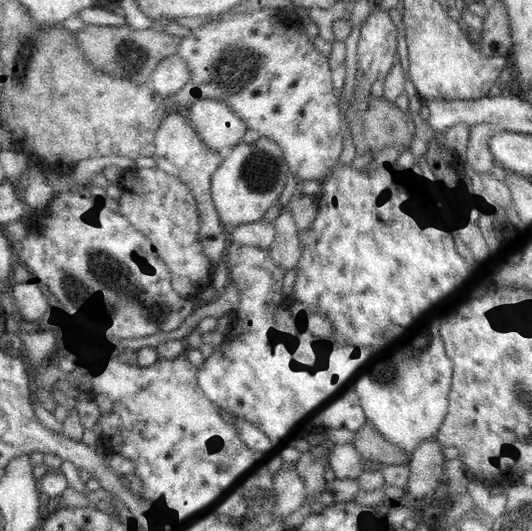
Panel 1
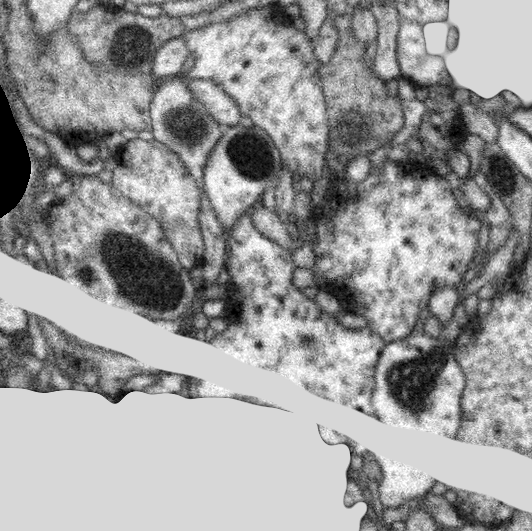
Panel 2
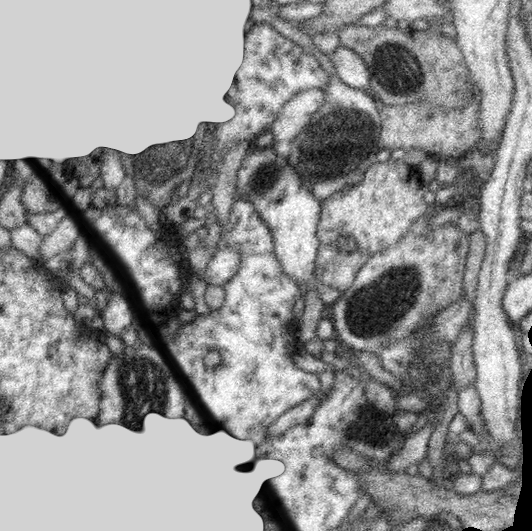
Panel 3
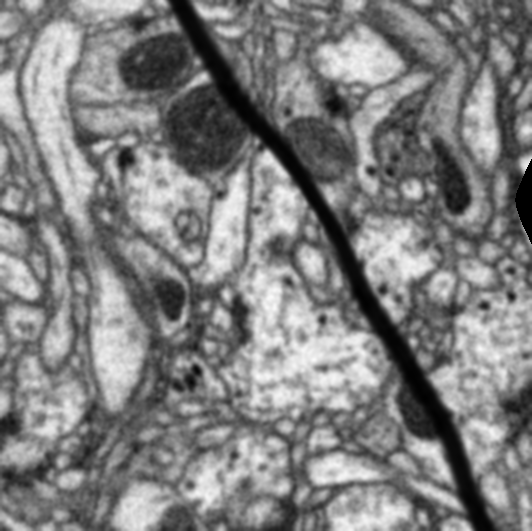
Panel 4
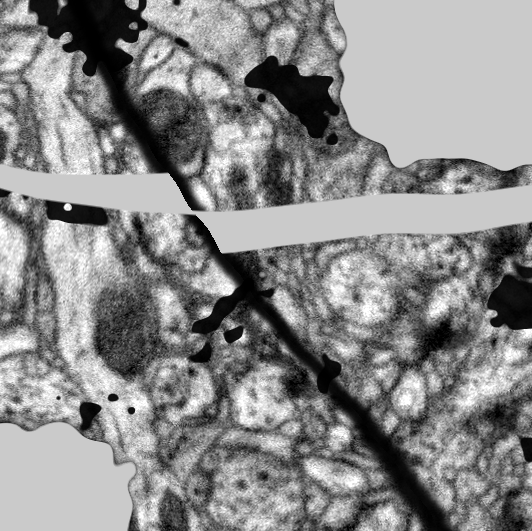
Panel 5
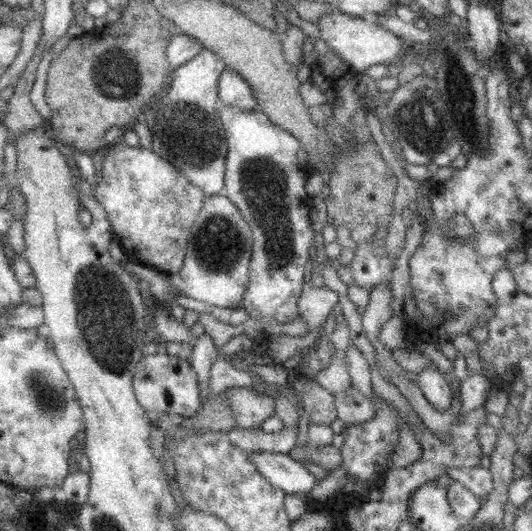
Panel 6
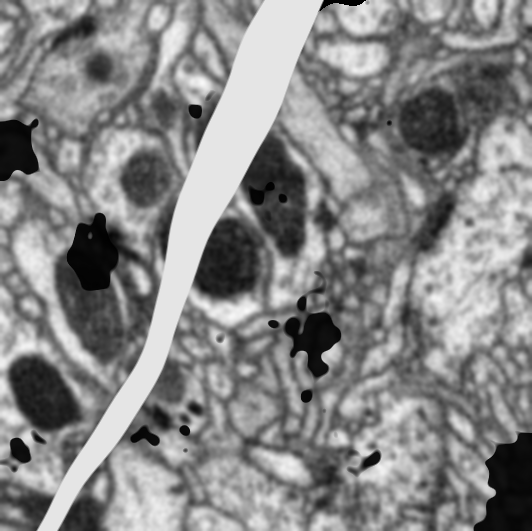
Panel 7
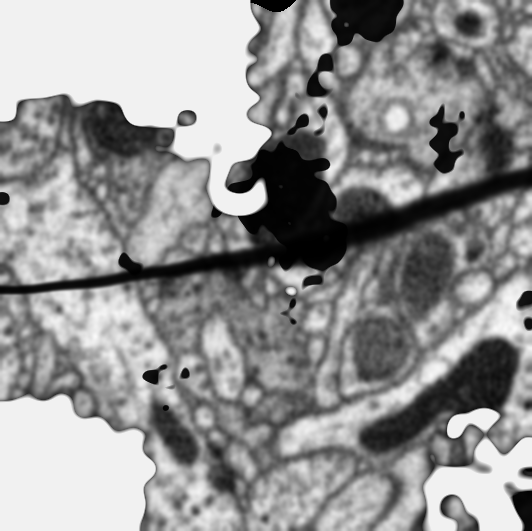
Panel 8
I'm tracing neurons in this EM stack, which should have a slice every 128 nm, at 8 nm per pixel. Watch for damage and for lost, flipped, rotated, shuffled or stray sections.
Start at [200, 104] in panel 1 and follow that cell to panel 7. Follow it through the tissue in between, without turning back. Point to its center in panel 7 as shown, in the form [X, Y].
[205, 47]

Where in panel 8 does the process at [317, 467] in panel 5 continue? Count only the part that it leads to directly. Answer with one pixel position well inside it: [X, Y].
[494, 374]

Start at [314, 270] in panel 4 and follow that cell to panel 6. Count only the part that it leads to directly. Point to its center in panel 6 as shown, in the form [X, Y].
[315, 304]

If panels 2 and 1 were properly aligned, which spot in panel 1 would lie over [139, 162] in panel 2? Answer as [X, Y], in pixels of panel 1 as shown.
[136, 189]

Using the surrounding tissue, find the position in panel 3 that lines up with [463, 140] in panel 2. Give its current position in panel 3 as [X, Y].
[60, 169]

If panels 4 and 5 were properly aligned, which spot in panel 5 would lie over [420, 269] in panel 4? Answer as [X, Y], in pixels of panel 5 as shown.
[438, 276]

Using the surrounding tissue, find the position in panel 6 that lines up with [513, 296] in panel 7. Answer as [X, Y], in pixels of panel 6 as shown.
[508, 291]

